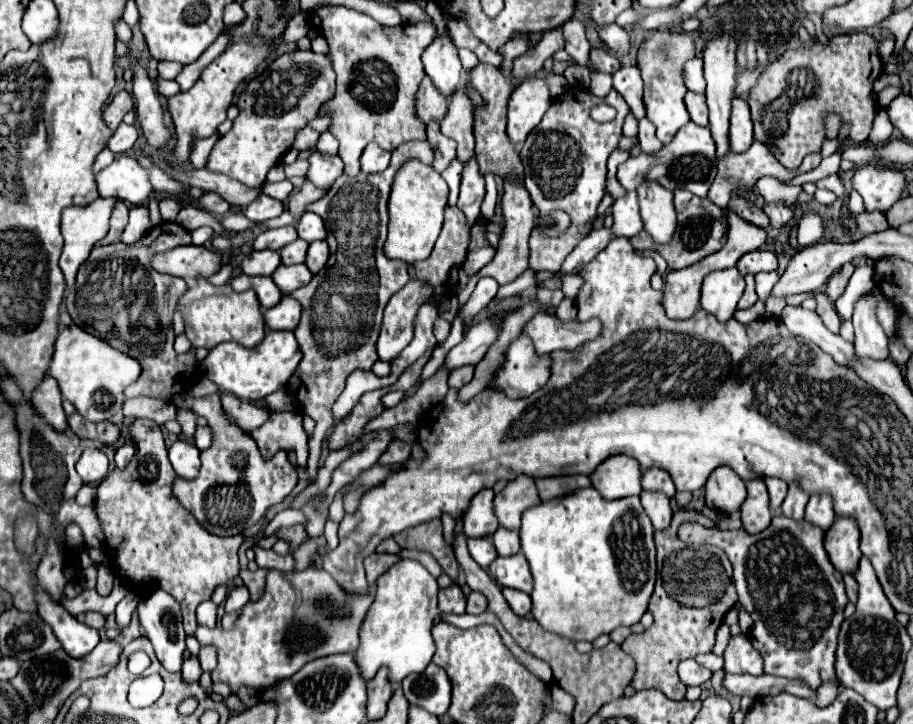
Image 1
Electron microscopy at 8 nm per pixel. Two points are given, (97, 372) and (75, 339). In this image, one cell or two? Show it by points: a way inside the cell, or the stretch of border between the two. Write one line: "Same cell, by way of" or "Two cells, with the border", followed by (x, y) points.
Same cell, by way of (94, 354)

